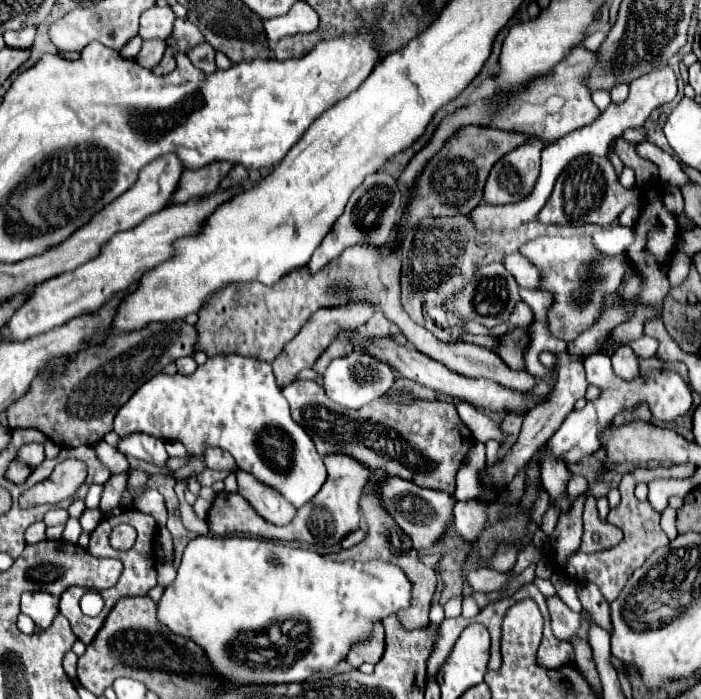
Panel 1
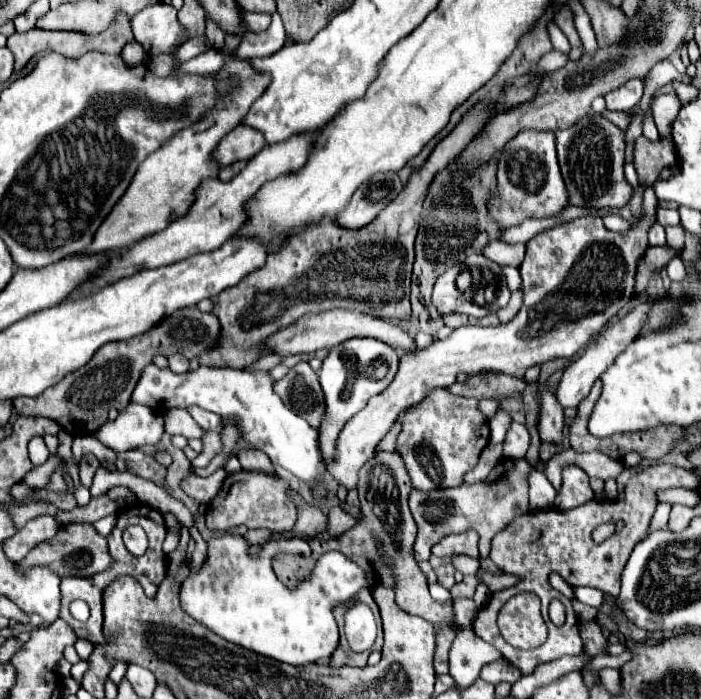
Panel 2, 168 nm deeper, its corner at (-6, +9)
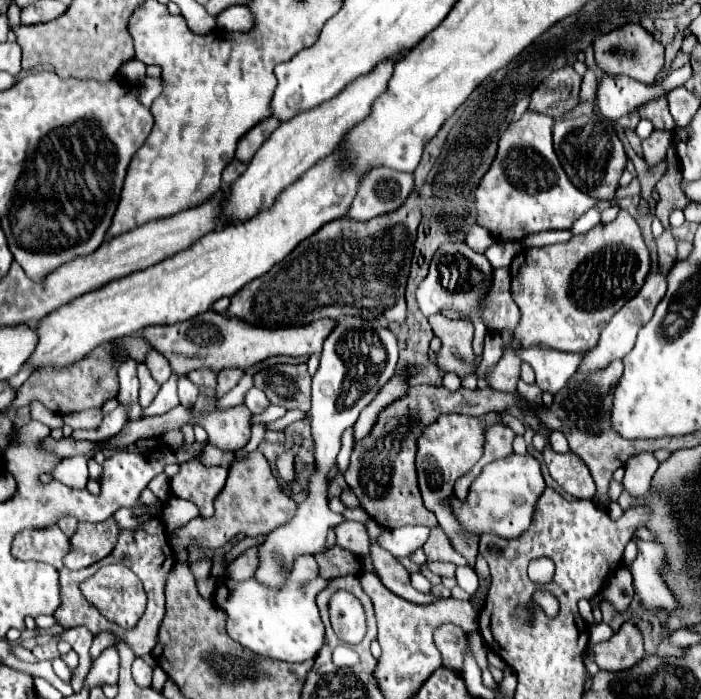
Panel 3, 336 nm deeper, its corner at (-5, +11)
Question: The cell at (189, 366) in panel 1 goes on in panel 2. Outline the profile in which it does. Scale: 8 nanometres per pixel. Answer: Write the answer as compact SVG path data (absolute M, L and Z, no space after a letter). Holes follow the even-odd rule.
M182 354L168 356L168 370L172 370L174 374L188 372L188 360L186 360L186 358L182 358Z

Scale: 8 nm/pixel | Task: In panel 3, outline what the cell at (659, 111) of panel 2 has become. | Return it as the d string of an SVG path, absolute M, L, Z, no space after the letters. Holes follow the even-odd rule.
M623 24L623 28L615 28L613 32L599 34L593 40L593 48L599 68L607 74L625 74L643 84L653 84L663 68L665 48L661 46L659 40L653 40L653 36L639 24Z

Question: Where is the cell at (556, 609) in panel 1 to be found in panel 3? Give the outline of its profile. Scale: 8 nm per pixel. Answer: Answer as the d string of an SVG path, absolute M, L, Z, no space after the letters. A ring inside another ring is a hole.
M623 622L623 626L619 628L619 634L615 634L605 644L589 646L589 650L593 652L595 664L601 670L609 670L609 672L627 670L645 656L641 632L631 622Z

